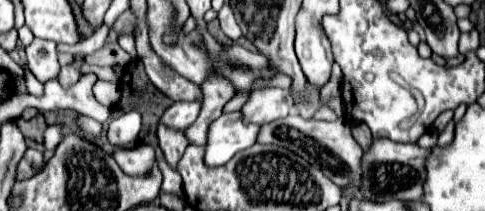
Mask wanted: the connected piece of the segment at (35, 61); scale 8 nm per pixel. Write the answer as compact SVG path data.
M35 38L27 48L27 62L29 62L29 70L35 74L35 78L39 82L47 82L51 78L59 76L59 60L57 60L57 50L53 42L47 40L39 40Z

